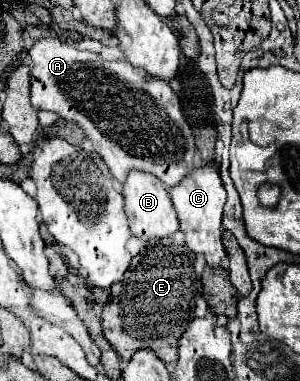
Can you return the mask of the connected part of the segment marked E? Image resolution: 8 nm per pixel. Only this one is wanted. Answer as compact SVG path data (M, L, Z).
M171 239L157 241L157 247L147 247L131 267L125 271L125 277L111 287L109 301L103 307L101 313L101 325L103 335L111 343L111 347L119 353L123 361L129 361L135 351L139 349L151 349L163 363L175 363L177 361L177 343L181 335L185 333L187 325L195 319L195 301L201 297L201 281L193 269L191 263L191 251L183 245L173 243Z

